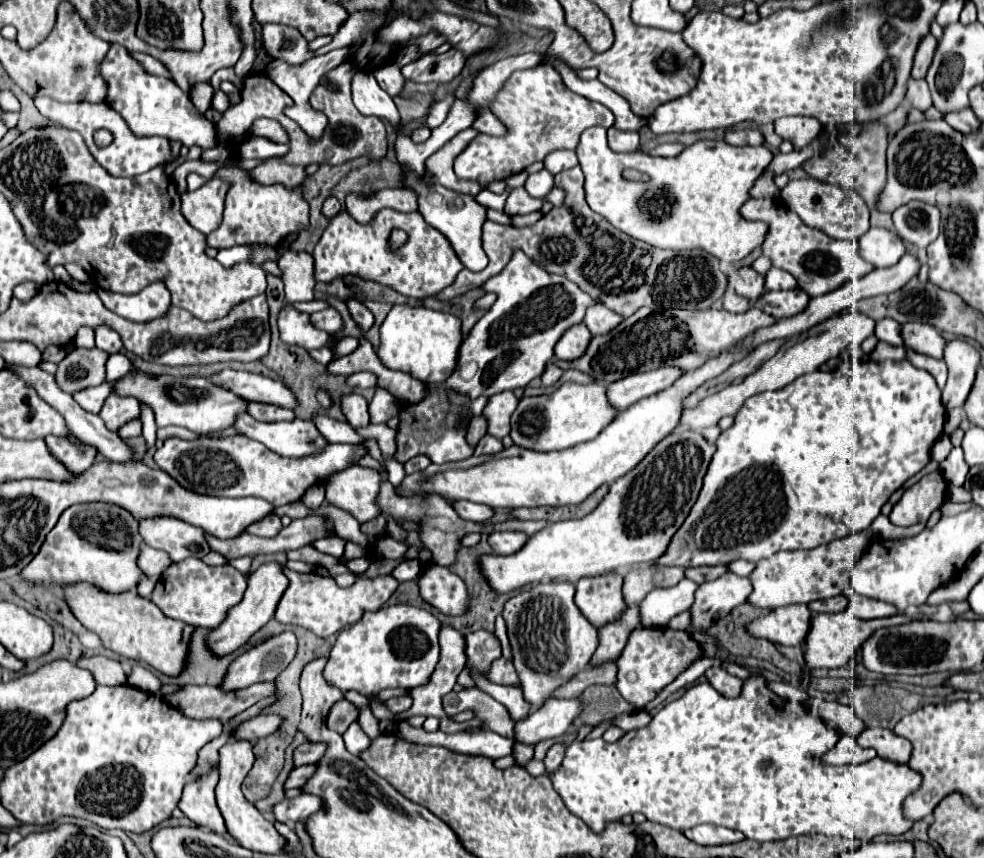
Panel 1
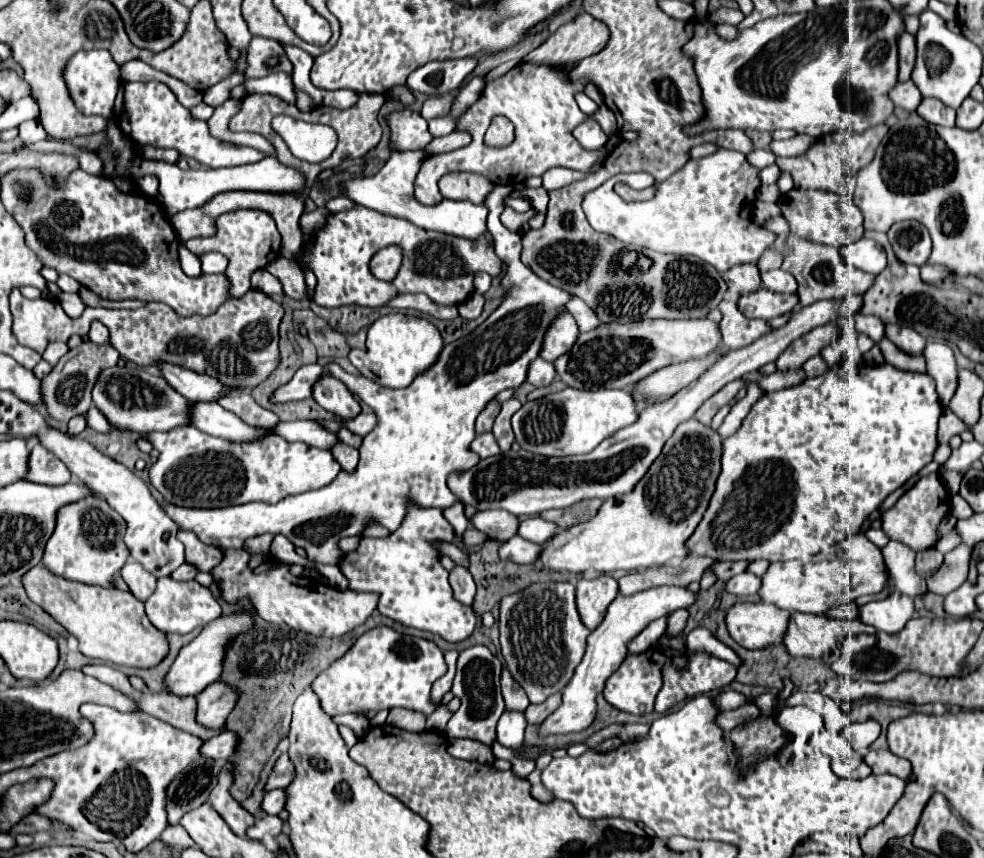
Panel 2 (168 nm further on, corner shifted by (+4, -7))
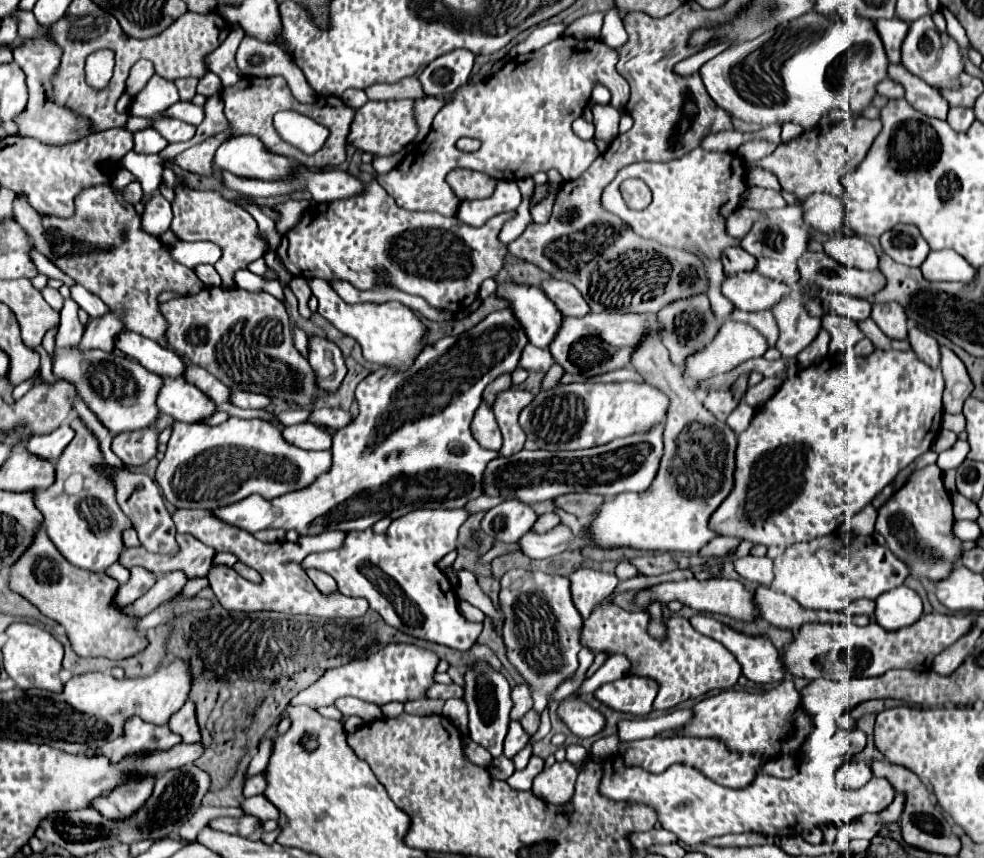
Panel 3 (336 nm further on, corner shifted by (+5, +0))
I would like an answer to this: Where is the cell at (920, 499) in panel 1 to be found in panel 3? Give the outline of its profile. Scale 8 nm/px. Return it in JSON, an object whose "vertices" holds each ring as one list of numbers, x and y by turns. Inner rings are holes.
{"vertices":[[937,464,913,470,901,490,897,490,879,510,875,530,885,538,887,548,907,564,909,576,919,580,939,582,949,578,951,570,959,562,963,550,961,540,953,534,953,510,949,492,941,480,943,472]]}

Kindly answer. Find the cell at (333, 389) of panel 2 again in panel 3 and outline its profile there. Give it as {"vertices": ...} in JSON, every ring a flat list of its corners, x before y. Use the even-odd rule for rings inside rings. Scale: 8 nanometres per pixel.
{"vertices":[[309,336,309,362,325,392,335,392,347,374,343,352,327,338]]}

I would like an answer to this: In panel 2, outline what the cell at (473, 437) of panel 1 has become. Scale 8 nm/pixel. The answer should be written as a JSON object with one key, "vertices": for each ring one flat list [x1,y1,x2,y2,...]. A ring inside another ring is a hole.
{"vertices":[[490,401,486,405,486,409,476,419,476,435,482,435,482,433,492,431,492,425,494,425,494,419,496,419,498,411,500,411,500,405,496,401]]}

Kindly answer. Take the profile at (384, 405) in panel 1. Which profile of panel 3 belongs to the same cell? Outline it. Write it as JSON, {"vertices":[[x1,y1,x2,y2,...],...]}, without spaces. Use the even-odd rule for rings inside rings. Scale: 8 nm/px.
{"vertices":[[313,408,309,420,315,426,327,426,333,430,339,430,343,426,347,426,347,422,351,422,351,414,339,408]]}

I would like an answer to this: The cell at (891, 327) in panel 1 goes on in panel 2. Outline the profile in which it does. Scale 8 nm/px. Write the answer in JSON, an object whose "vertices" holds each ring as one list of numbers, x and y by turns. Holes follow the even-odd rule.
{"vertices":[[856,313,854,321,856,321,858,333,868,335,874,343,880,343,880,341,886,337,886,335,884,335,884,323,882,323,878,317,870,317,870,315]]}

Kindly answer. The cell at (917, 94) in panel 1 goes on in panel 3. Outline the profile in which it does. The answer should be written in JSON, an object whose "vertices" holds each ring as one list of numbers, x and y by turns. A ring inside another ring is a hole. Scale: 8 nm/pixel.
{"vertices":[[885,78,877,84,877,94,885,96,885,98,903,98,903,86,899,86,897,82,891,82,889,78]]}

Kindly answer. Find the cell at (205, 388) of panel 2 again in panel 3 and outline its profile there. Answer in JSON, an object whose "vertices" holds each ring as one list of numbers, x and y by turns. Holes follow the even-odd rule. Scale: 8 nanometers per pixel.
{"vertices":[[123,330,121,334,115,336,115,348,119,348,129,358,135,358,149,372,155,372,159,376,171,376,171,378,183,376,185,364,175,352,165,350,157,342,143,338,131,330]]}

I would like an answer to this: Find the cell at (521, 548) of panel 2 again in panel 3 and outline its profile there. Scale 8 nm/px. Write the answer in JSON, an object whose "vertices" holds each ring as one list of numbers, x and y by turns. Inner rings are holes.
{"vertices":[[559,524,545,534,527,532,519,540,519,544,523,548,523,554,527,554,529,558,549,558,569,550,575,544,575,536,565,524]]}

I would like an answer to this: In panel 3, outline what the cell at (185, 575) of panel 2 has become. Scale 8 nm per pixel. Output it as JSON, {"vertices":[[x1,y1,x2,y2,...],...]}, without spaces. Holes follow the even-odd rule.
{"vertices":[[171,572,171,574,165,574,163,578,157,578,155,586,147,594,143,594,133,604,129,604,129,606,123,608,123,614,125,616,143,618,151,610,155,610,157,606,161,606,163,602,167,602,169,598,173,598,177,592,181,592,181,588,185,586,185,582,187,582,187,578,185,578,183,572]]}

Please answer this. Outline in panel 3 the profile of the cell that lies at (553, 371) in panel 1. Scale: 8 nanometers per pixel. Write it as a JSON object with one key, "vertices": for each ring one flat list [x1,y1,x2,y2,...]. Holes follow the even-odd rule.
{"vertices":[[527,344,521,352,519,366,525,370,537,370,537,372,547,372,553,364,553,356,547,348,537,348,533,344]]}

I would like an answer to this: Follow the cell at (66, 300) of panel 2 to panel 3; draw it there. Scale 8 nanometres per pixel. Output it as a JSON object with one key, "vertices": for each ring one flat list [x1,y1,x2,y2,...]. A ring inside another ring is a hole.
{"vertices":[[67,298,65,306,61,310,61,324,59,324,59,334,57,334,57,346,65,346,65,344,77,346,81,342,85,326,79,322,77,312,79,312,79,306,71,298]]}

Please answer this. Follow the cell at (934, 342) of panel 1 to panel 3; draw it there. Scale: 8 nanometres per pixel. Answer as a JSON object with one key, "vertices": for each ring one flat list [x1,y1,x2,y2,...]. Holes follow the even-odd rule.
{"vertices":[[897,302,887,304,873,304,871,306,871,318,881,328,881,332,893,340,907,338,907,318,903,308]]}

